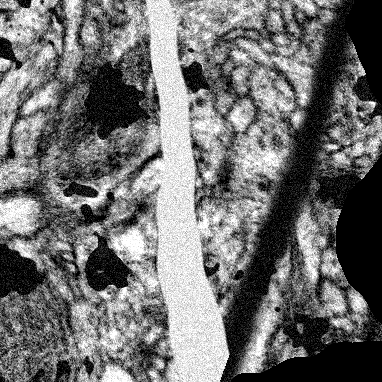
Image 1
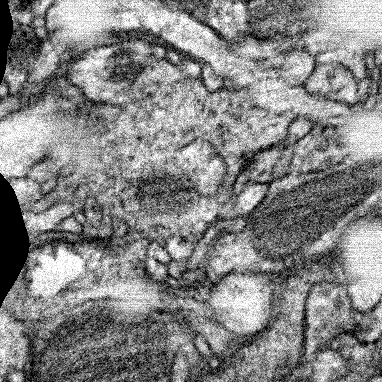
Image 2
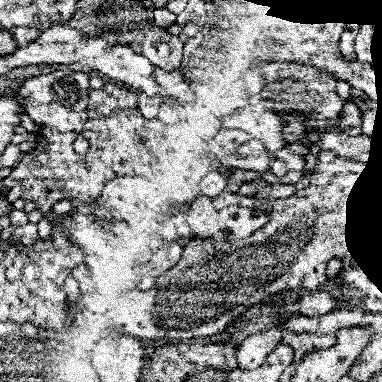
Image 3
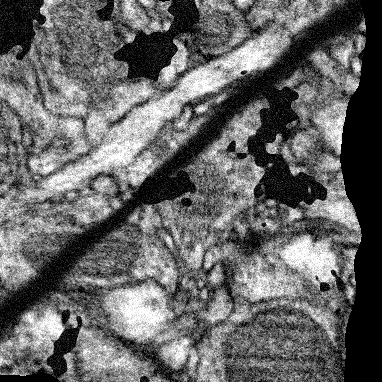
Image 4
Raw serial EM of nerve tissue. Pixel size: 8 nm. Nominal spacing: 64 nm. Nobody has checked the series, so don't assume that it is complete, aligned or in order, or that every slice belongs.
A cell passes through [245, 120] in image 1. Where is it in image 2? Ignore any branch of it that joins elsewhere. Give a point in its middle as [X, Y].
[301, 127]

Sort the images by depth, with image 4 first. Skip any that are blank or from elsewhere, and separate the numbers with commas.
4, 2, 3, 1

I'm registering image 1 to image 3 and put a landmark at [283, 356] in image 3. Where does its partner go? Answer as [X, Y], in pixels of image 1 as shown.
[44, 52]

